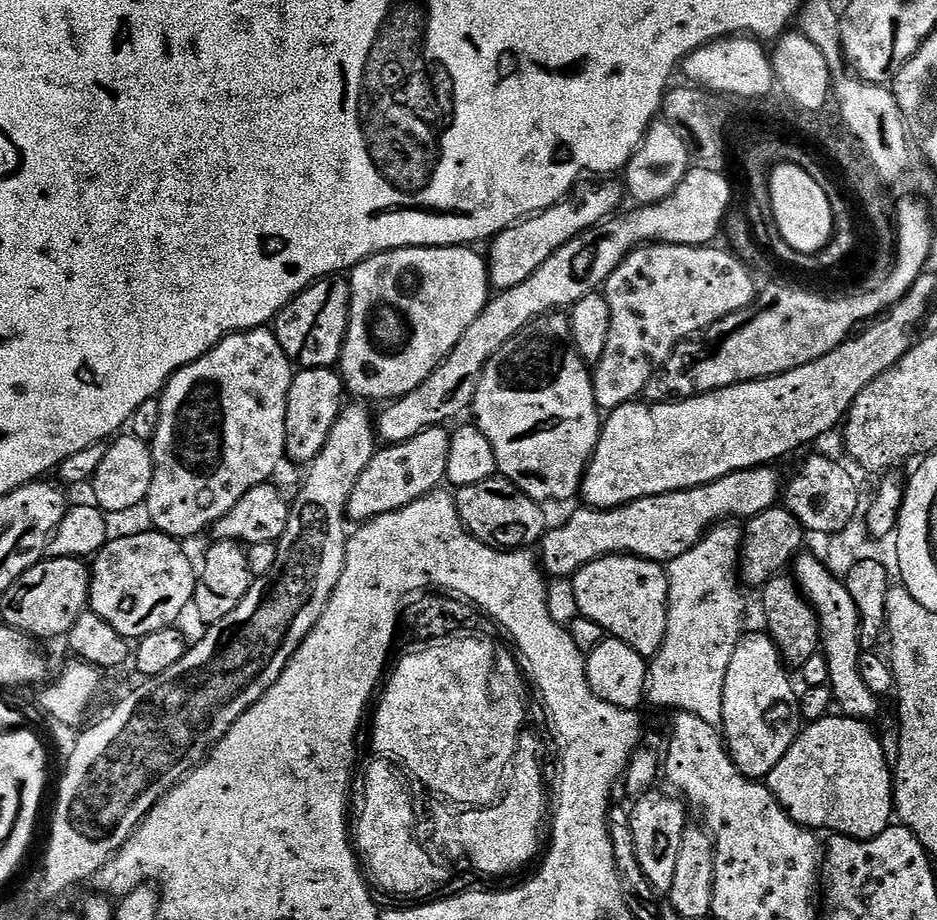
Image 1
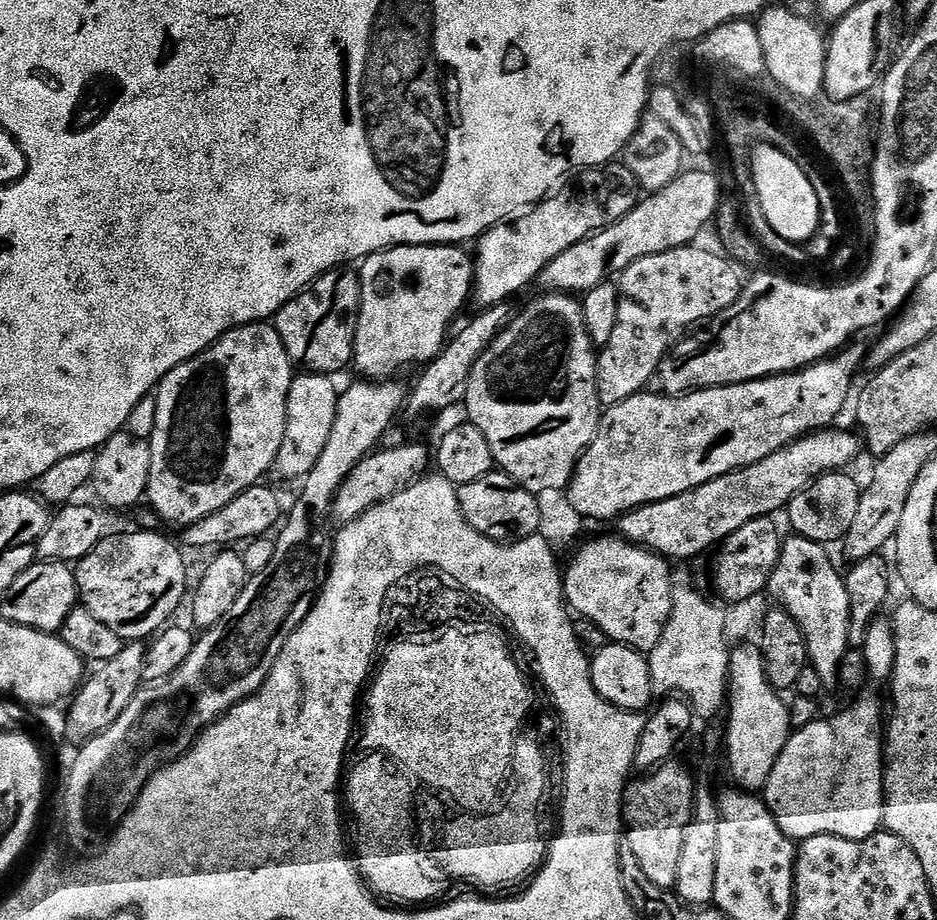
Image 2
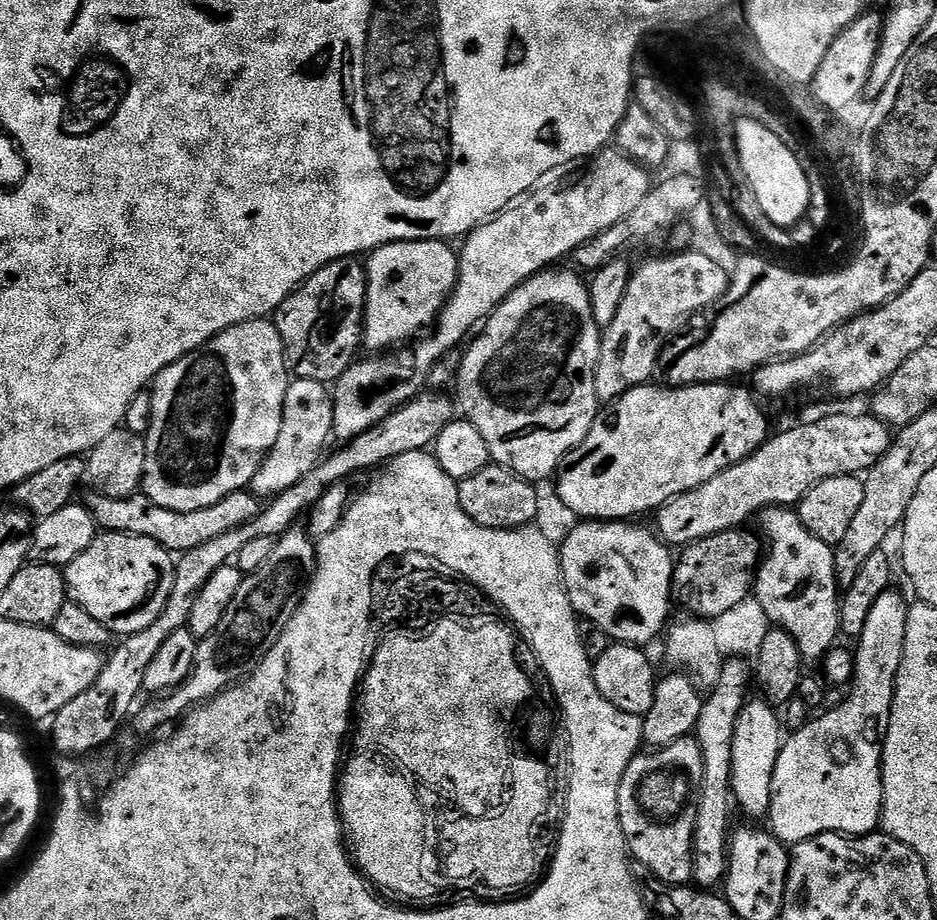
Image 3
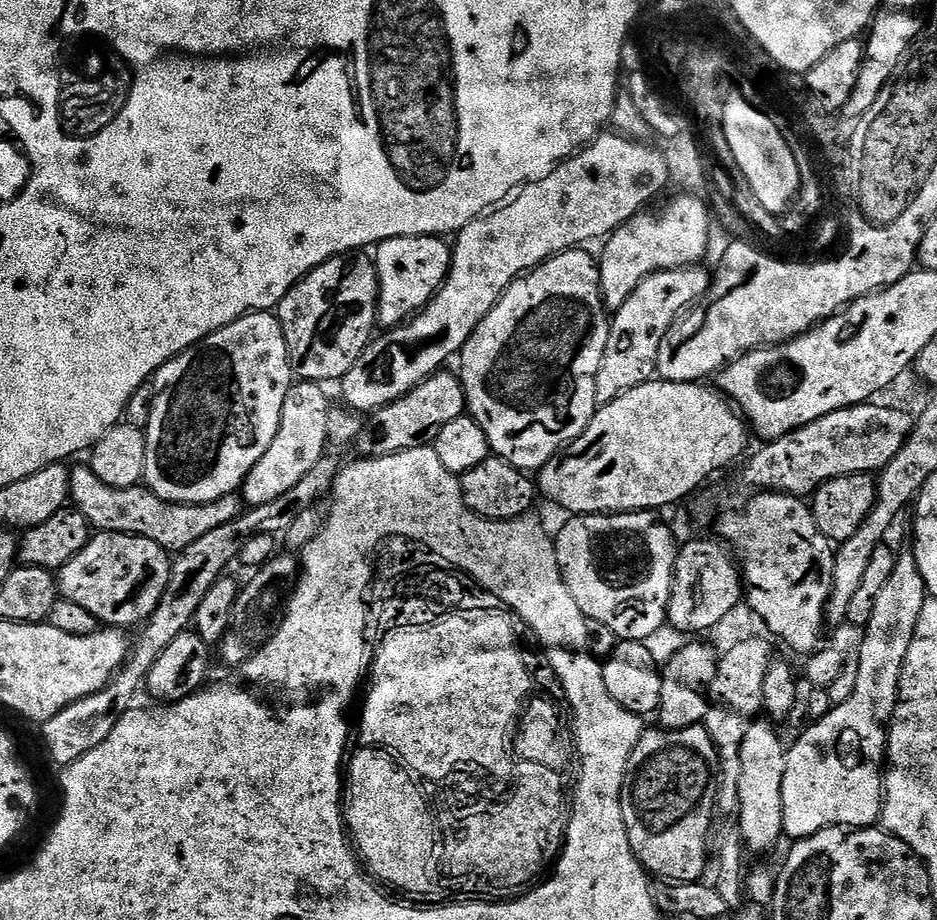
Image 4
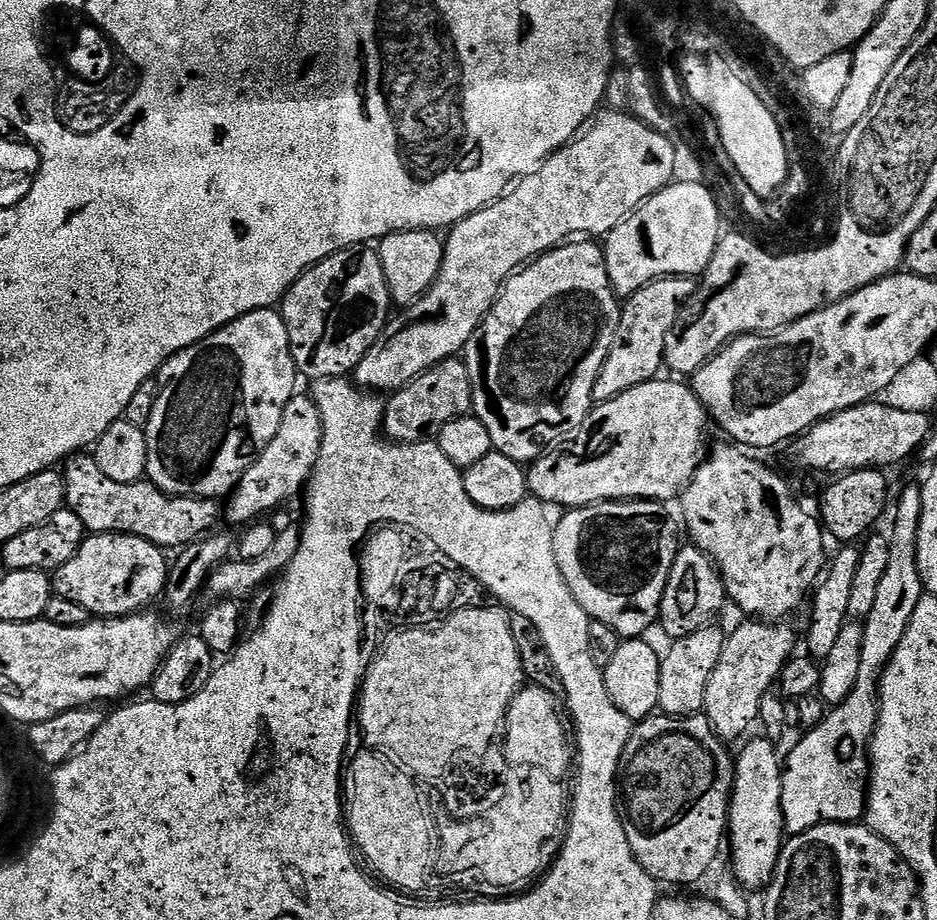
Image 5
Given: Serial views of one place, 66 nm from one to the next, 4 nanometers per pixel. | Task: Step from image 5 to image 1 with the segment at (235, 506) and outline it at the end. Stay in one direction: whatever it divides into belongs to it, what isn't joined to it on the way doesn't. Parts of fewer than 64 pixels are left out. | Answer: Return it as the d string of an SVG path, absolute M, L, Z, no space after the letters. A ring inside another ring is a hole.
M306 368L292 378L286 402L286 456L289 461L307 466L326 446L330 430L342 411L340 395L345 395L344 381L339 371L331 368Z

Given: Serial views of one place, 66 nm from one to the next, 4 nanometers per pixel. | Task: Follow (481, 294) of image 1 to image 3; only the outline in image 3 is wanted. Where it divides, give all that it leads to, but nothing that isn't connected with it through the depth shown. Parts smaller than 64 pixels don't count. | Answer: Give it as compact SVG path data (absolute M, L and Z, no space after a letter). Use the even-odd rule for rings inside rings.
M396 240L393 244L383 244L381 248L372 249L366 260L368 285L362 341L363 347L369 348L367 350L369 353L380 354L385 350L396 350L399 344L407 345L421 334L427 333L439 320L440 311L456 288L460 269L457 249L455 247L452 249L452 246L443 240Z

